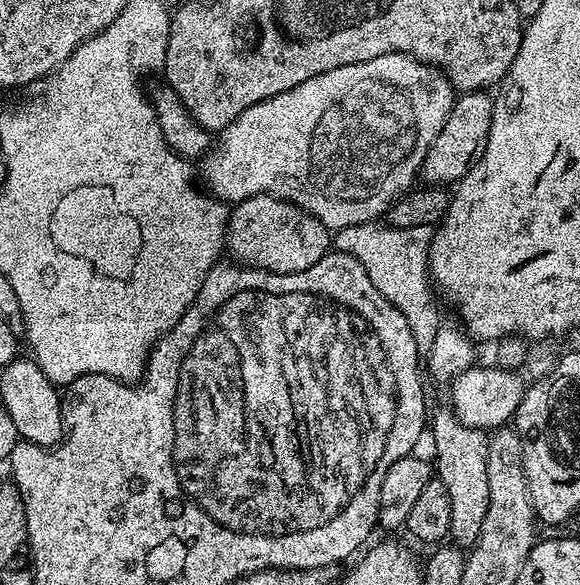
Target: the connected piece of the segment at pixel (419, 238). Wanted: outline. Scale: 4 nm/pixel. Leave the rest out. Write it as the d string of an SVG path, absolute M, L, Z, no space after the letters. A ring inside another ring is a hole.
M387 222L356 224L350 228L339 228L332 233L331 244L336 251L348 252L367 270L371 286L407 318L411 326L411 338L415 338L418 353L428 353L439 327L437 308L433 305L434 289L429 275L429 244L433 240L433 228L411 226L393 228Z

